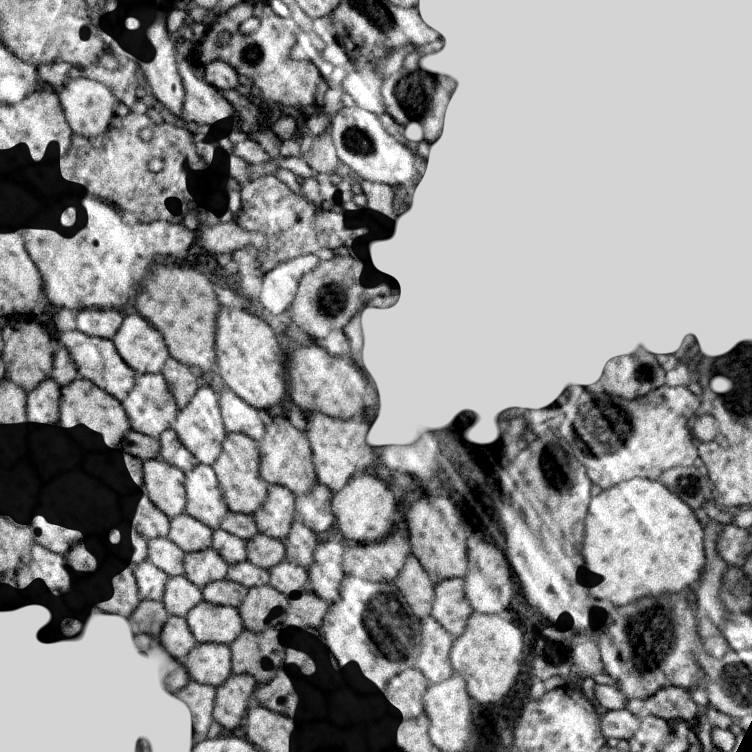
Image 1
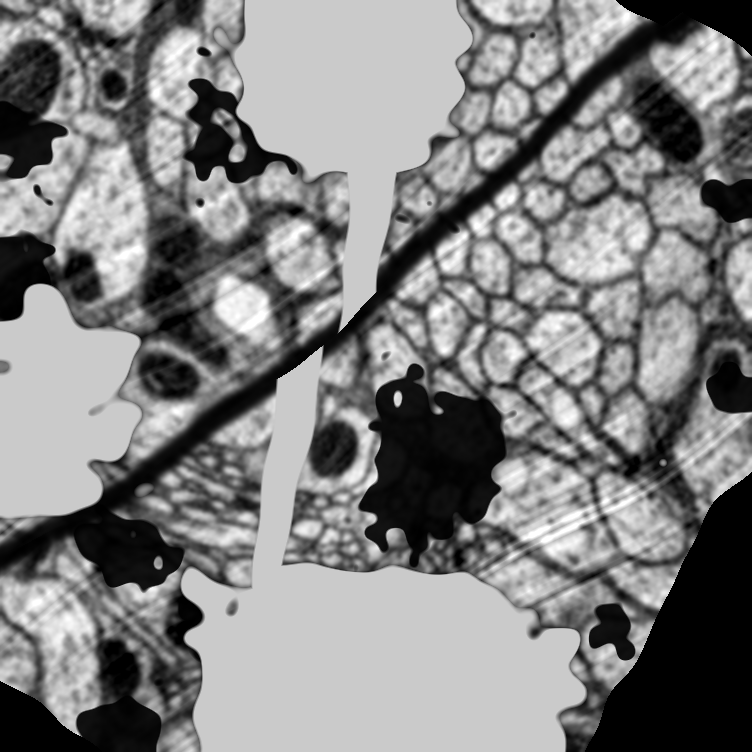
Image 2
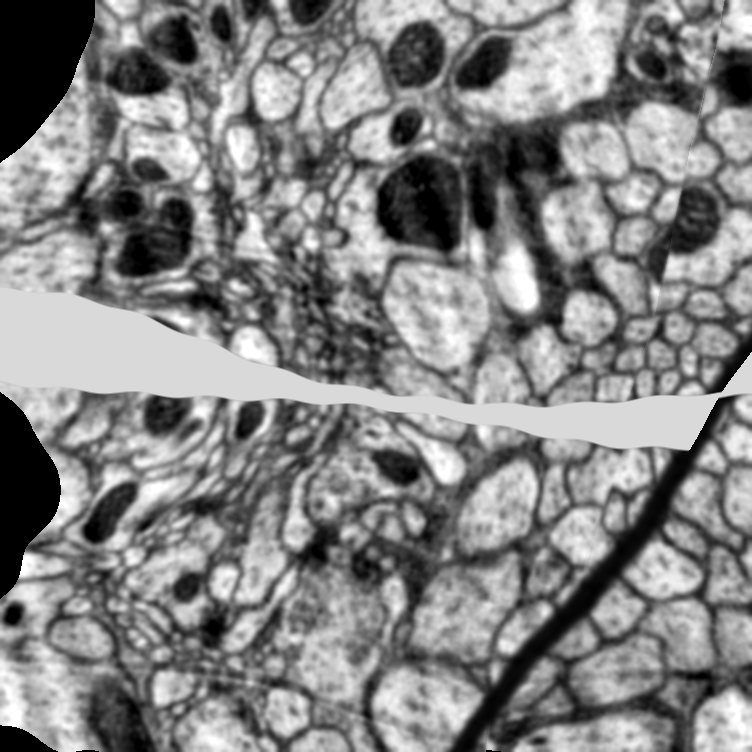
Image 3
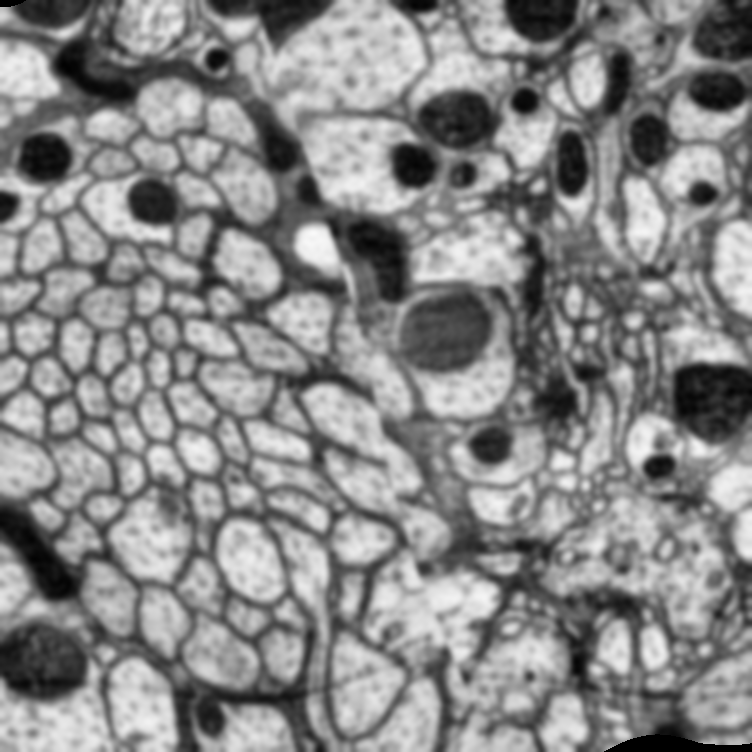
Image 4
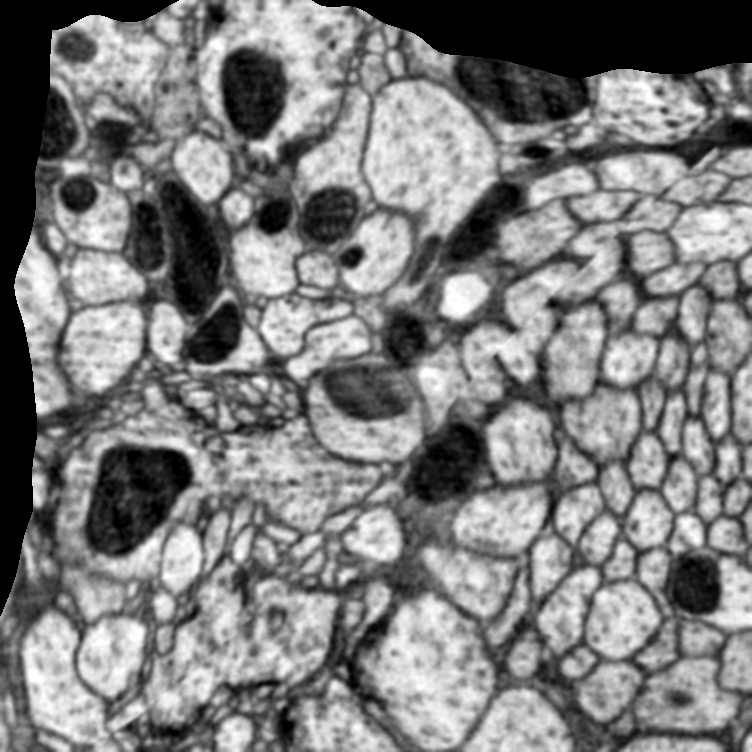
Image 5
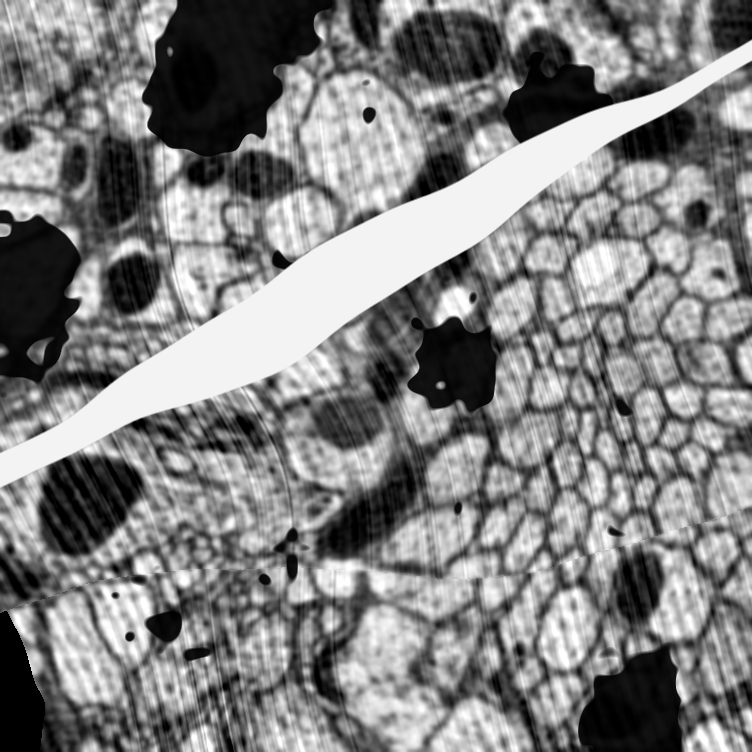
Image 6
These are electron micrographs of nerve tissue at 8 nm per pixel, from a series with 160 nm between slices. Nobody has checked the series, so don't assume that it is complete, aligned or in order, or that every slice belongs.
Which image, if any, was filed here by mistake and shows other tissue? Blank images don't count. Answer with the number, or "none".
none

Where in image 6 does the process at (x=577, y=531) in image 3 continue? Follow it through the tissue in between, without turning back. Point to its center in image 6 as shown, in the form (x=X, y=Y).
(x=500, y=524)

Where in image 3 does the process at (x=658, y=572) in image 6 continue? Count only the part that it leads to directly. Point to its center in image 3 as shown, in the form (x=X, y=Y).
(x=653, y=565)

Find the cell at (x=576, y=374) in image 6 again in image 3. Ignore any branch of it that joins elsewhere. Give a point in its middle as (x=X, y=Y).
(x=662, y=357)

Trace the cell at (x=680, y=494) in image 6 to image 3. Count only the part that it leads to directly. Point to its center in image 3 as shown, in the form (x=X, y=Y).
(x=696, y=502)

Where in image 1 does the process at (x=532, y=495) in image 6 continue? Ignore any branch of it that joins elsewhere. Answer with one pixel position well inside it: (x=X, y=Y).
(x=172, y=451)

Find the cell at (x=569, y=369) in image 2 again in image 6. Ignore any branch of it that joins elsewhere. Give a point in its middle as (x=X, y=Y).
(x=572, y=625)

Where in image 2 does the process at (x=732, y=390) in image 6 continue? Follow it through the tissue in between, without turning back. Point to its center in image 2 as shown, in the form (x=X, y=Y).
(x=541, y=53)

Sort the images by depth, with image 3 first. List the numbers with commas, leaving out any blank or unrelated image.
3, 1, 2, 4, 5, 6

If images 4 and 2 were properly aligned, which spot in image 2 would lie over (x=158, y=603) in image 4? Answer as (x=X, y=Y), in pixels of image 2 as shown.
(x=655, y=249)

